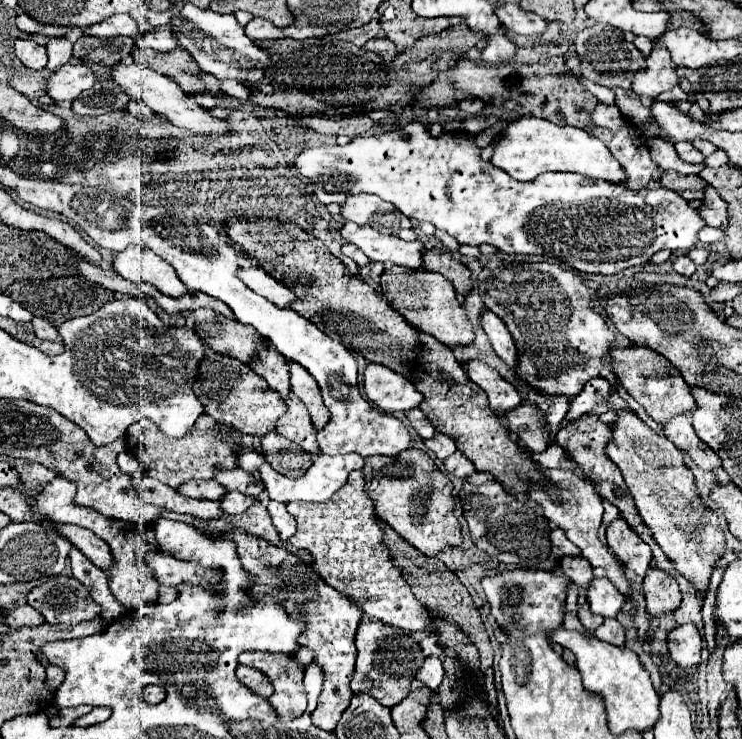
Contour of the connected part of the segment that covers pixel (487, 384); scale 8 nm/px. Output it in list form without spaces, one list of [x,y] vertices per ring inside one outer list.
[[[469,361],[465,365],[465,371],[473,383],[477,383],[489,397],[489,407],[503,415],[509,409],[515,409],[521,403],[519,391],[507,383],[493,367],[485,365],[483,361]]]

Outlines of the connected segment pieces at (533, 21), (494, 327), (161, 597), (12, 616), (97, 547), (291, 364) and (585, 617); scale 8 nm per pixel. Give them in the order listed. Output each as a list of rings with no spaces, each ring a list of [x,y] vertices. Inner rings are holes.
[[[503,5],[503,7],[499,7],[497,17],[501,17],[503,25],[507,25],[507,29],[511,33],[525,35],[525,37],[543,35],[545,29],[547,29],[547,23],[539,15],[523,11],[519,5]]]
[[[485,311],[481,315],[481,325],[495,349],[495,353],[511,367],[511,369],[517,369],[517,363],[519,363],[519,355],[517,355],[517,347],[515,347],[515,341],[509,333],[509,329],[505,327],[505,323],[491,311]]]
[[[160,586],[157,602],[160,604],[172,603],[178,596],[176,587]]]
[[[17,605],[7,617],[5,617],[7,625],[11,629],[19,629],[19,627],[25,627],[25,625],[41,625],[45,619],[43,615],[33,609],[31,605]]]
[[[57,525],[57,529],[97,567],[109,569],[113,565],[113,555],[109,551],[109,545],[105,545],[105,541],[101,541],[93,531],[81,529],[77,525]]]
[[[287,361],[287,367],[289,367],[289,377],[291,377],[291,391],[309,409],[315,429],[321,429],[321,425],[325,425],[325,421],[329,421],[329,409],[323,405],[317,381],[313,379],[313,375],[309,371],[305,371],[305,367],[297,365],[295,361]]]
[[[579,595],[579,613],[577,615],[579,615],[579,621],[583,623],[583,627],[589,631],[595,631],[603,623],[603,617],[597,617],[589,611],[587,597],[583,597],[583,595]]]

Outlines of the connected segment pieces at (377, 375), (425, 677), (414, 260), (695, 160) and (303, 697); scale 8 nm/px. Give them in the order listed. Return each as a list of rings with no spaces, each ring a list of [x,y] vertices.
[[[377,363],[367,365],[363,387],[367,399],[385,413],[405,413],[419,407],[423,401],[423,395],[409,379]]]
[[[427,657],[427,659],[423,661],[423,667],[421,667],[419,673],[417,673],[417,679],[419,679],[423,685],[427,685],[429,689],[437,691],[439,685],[441,685],[441,681],[443,681],[443,675],[445,675],[443,661],[437,659],[437,657]]]
[[[345,223],[341,235],[357,245],[371,261],[379,261],[385,267],[401,265],[407,269],[423,267],[425,247],[421,241],[403,241],[393,235],[381,235],[371,227],[359,227],[357,223]]]
[[[681,141],[681,143],[677,143],[675,145],[675,149],[677,149],[677,153],[679,153],[679,157],[685,161],[685,163],[693,163],[693,165],[699,165],[699,163],[703,163],[703,153],[699,151],[699,149],[695,149],[689,141]]]
[[[247,651],[239,655],[241,665],[255,667],[263,671],[275,687],[269,703],[277,709],[283,719],[297,717],[307,707],[307,693],[303,689],[303,665],[295,655],[287,653],[267,653],[267,651]]]

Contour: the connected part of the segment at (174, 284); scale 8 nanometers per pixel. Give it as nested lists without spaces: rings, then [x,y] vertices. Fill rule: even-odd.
[[[127,247],[125,251],[117,253],[113,259],[113,269],[125,279],[131,279],[135,283],[149,283],[161,293],[175,299],[187,293],[187,287],[177,277],[173,265],[165,263],[163,257],[145,247]]]

